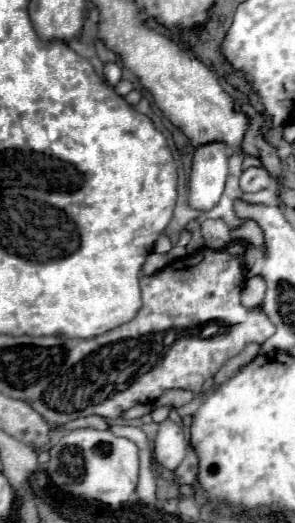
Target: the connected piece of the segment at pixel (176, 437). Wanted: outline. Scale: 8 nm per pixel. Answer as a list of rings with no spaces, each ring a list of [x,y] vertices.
[[[170,419],[162,421],[154,441],[154,455],[158,463],[170,471],[176,471],[176,467],[184,459],[184,453],[186,453],[186,439],[182,435],[182,429]]]

